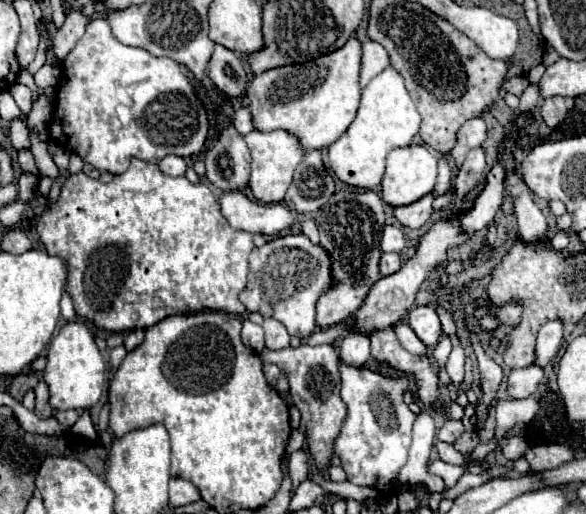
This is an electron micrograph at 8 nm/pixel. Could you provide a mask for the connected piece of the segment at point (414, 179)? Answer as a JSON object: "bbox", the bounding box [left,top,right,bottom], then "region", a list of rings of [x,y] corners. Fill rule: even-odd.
{"bbox":[382,146,436,206],"region":[[[402,146],[390,150],[386,158],[386,174],[382,178],[382,200],[390,206],[406,206],[430,194],[436,184],[436,156],[424,146]]]}

